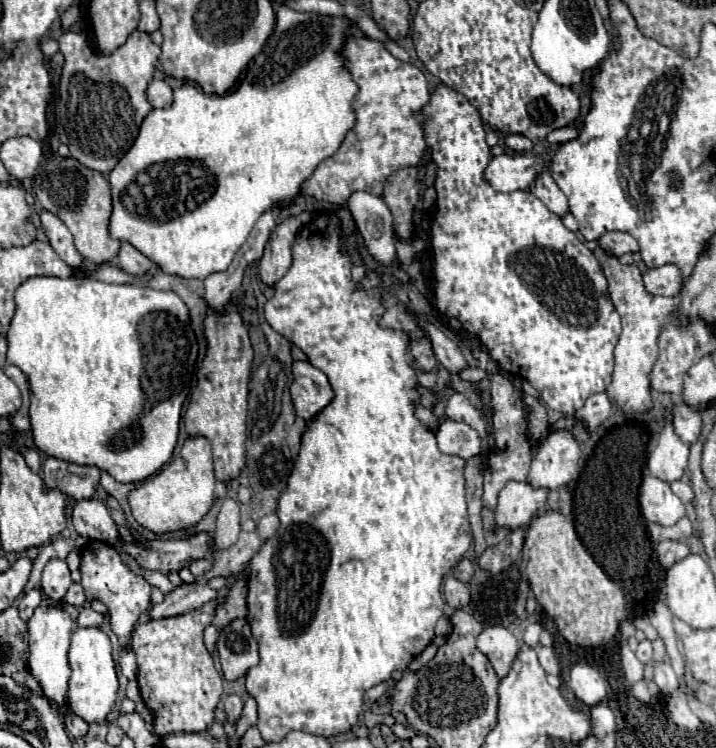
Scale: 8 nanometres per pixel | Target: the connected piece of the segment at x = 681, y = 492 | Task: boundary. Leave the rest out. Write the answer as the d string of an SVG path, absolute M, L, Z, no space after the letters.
M678 479L678 481L672 481L670 483L670 487L672 487L672 491L684 501L684 503L690 503L692 499L694 499L694 491L692 491L692 487L684 481L684 479Z

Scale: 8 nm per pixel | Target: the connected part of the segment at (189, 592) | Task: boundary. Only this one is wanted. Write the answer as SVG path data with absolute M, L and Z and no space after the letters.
M192 583L192 585L182 585L176 587L172 593L164 597L164 603L152 605L150 609L150 619L164 619L164 617L176 617L182 613L188 613L192 609L202 607L204 603L212 601L218 597L218 591L210 589L204 583Z

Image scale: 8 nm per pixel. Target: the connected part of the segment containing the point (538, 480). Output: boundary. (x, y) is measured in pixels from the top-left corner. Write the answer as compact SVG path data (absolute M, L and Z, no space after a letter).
M556 429L540 445L532 459L528 483L534 487L556 489L566 485L578 469L580 445L568 429Z

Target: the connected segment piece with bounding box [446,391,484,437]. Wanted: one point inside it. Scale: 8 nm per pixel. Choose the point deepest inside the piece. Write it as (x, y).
(459, 408)

